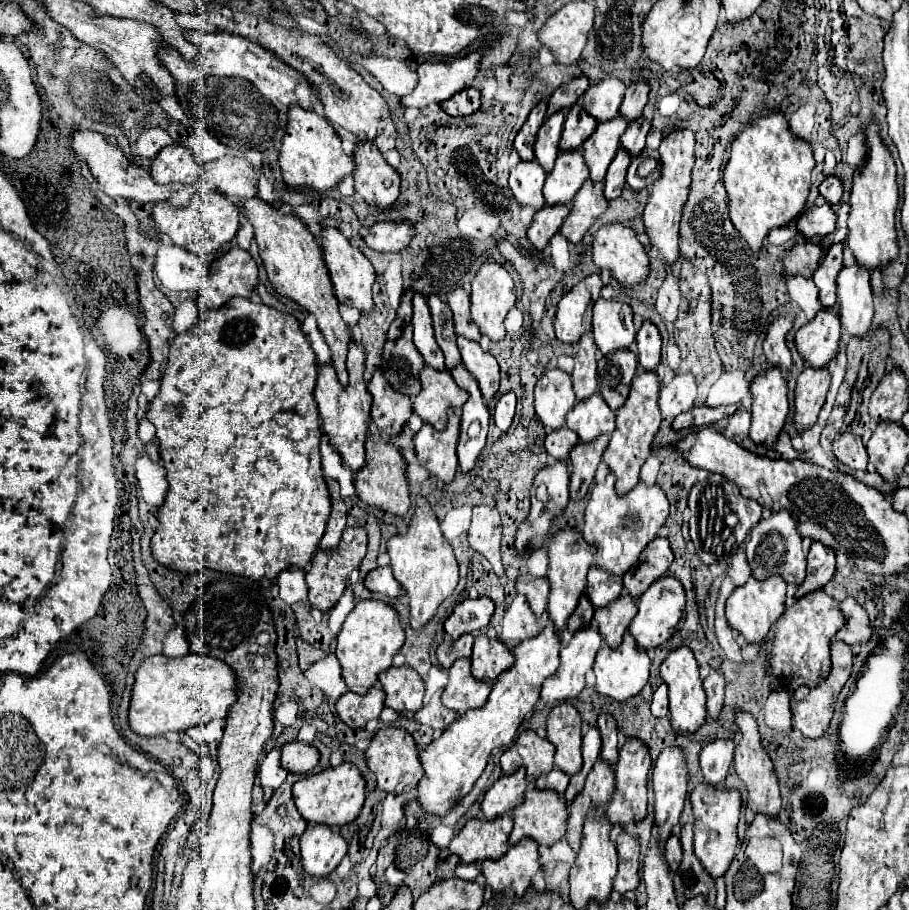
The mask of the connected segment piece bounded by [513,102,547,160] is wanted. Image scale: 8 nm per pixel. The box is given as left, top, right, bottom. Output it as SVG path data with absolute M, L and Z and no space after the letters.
M541 102L539 106L535 106L527 118L527 122L523 124L523 128L519 130L515 142L513 142L513 148L515 152L519 154L521 160L535 160L535 154L533 154L533 144L535 144L535 138L537 138L537 132L545 120L545 110L547 110L547 104Z

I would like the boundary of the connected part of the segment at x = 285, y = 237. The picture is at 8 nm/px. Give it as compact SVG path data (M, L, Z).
M259 198L243 200L243 212L255 228L255 238L259 244L259 256L265 264L267 276L277 290L279 296L295 300L309 314L313 314L319 322L319 330L331 350L333 366L337 370L337 378L343 388L349 386L347 376L347 350L351 340L351 328L339 314L339 300L333 290L333 282L329 278L329 270L325 268L325 258L321 248L315 242L315 236L307 230L307 226L293 214L285 214L281 208L267 204Z

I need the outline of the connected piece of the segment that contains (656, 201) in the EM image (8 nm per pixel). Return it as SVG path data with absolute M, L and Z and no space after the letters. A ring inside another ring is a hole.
M679 128L679 130L669 132L667 136L663 136L663 142L659 146L661 180L657 180L653 184L653 192L651 192L649 202L645 206L645 212L643 212L647 236L651 238L651 244L659 248L665 264L673 264L679 258L679 248L677 248L679 220L681 220L681 212L683 212L683 206L689 196L689 186L691 186L691 170L695 164L693 148L695 148L695 134L691 130Z

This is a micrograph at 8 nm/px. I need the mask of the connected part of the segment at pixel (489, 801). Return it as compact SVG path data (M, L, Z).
M517 770L511 776L501 776L487 792L481 802L481 810L487 820L495 820L497 816L511 814L523 802L527 780L525 770Z

